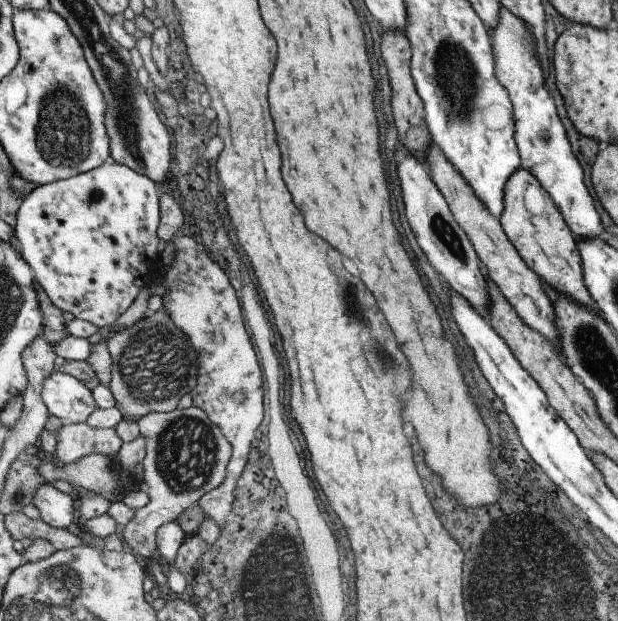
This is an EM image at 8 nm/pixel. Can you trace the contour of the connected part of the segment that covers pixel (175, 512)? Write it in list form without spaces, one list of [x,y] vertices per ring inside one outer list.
[[[194,405],[185,409],[174,408],[169,412],[150,412],[135,421],[139,434],[145,441],[145,456],[141,463],[143,467],[143,487],[149,497],[149,502],[134,511],[132,519],[120,527],[119,537],[130,547],[132,554],[141,562],[148,563],[154,549],[155,531],[162,524],[174,522],[187,507],[196,504],[205,493],[213,490],[225,476],[225,467],[231,456],[231,445],[222,432],[208,416]]]

